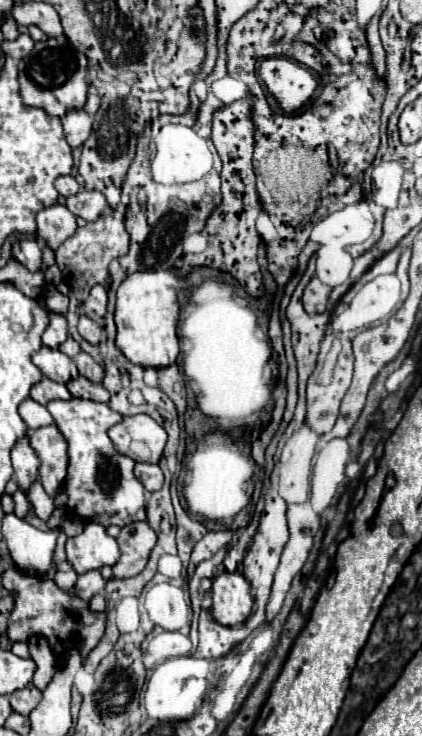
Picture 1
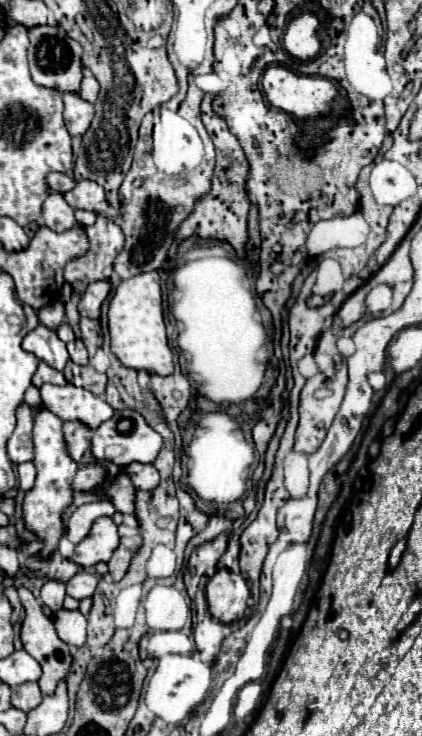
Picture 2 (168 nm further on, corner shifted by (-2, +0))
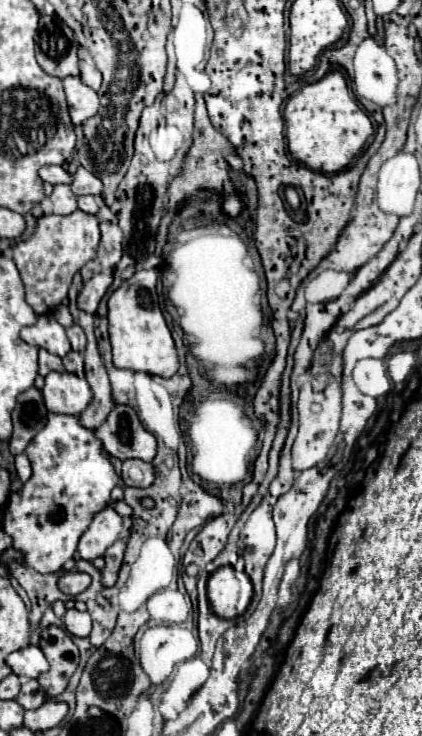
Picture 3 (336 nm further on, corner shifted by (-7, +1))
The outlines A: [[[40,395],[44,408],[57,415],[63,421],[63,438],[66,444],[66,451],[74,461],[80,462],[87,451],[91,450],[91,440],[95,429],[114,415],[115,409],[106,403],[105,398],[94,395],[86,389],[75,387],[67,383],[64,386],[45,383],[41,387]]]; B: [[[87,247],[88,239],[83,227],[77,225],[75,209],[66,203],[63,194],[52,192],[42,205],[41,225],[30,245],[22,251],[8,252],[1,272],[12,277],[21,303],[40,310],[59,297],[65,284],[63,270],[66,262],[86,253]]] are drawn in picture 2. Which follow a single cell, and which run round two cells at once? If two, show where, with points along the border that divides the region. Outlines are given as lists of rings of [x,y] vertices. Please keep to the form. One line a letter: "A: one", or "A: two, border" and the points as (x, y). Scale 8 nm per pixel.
A: two, border (63, 422), (67, 420), (78, 421), (94, 430)
B: two, border (41, 225), (45, 225), (57, 232), (76, 226)

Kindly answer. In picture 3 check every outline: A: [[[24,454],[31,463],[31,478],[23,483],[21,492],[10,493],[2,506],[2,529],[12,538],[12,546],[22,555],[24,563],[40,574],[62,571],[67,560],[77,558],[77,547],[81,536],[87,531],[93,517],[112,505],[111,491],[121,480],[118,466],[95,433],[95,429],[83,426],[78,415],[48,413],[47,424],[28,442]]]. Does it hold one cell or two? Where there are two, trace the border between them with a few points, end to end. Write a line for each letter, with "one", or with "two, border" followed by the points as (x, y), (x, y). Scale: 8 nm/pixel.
A: one

